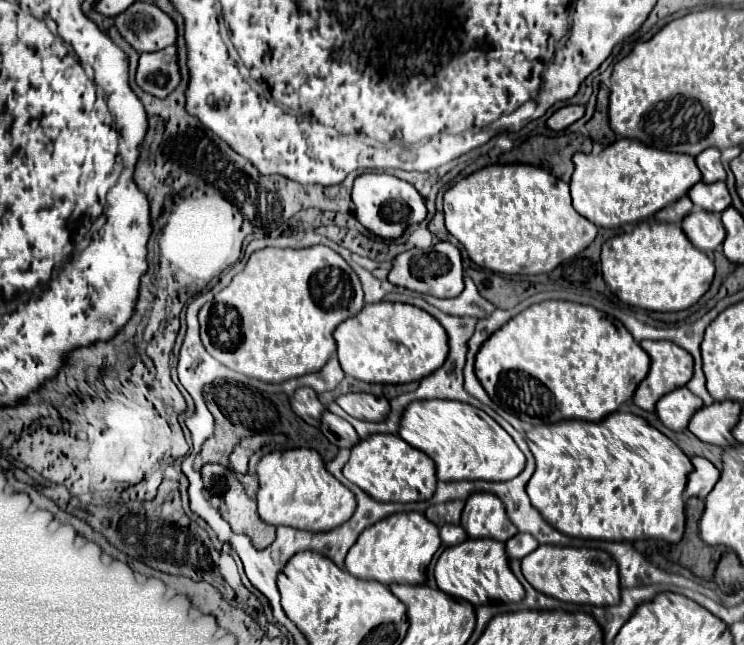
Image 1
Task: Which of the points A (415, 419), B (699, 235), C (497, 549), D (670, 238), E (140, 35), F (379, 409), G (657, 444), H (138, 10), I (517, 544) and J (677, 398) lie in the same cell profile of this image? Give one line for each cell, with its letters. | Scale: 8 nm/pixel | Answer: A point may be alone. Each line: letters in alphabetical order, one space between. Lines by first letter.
A
B
C
D
E H
F
G
I
J

